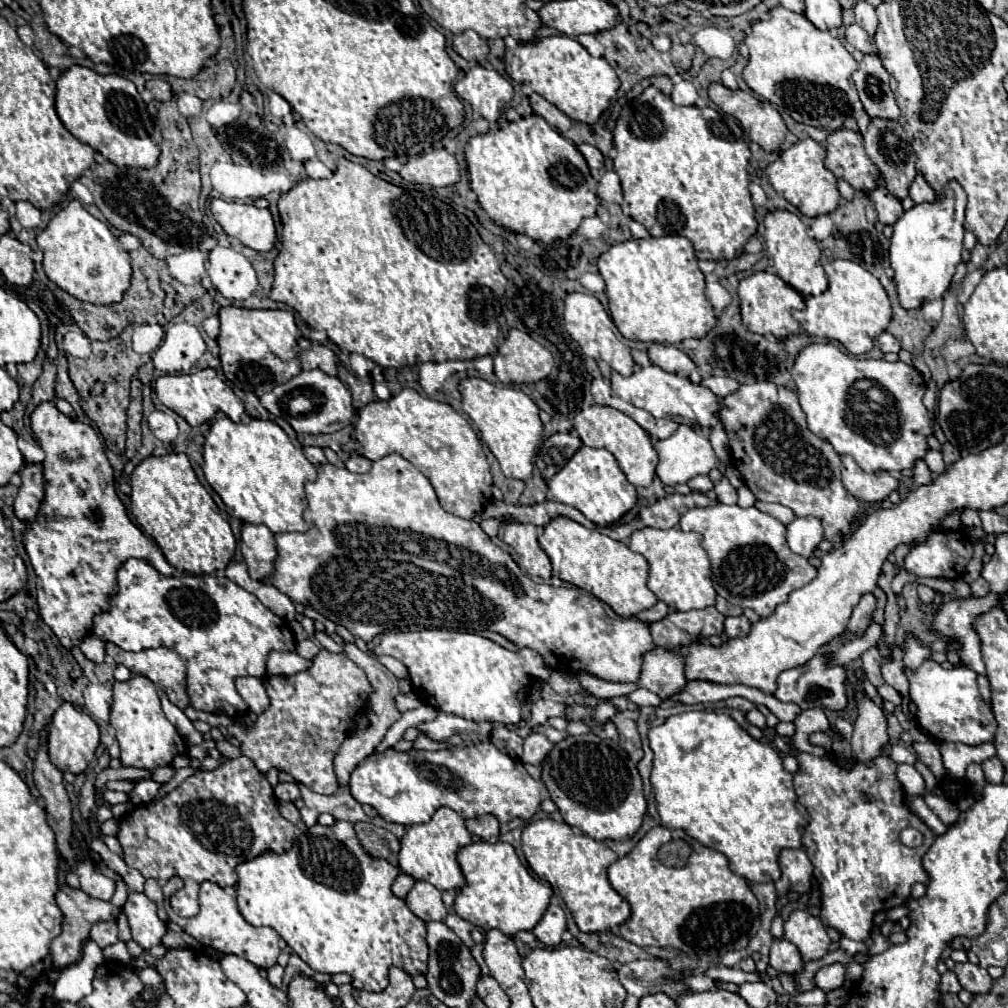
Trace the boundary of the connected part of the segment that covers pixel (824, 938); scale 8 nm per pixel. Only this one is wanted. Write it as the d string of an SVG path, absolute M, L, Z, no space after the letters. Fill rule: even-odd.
M805 909L791 911L789 919L785 921L785 939L797 945L803 963L821 959L831 947L831 939L823 923Z

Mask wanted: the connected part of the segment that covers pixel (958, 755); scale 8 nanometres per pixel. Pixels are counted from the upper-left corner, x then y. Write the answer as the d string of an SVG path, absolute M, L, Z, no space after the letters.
M941 743L941 757L945 765L945 773L951 781L963 781L965 769L969 763L983 763L985 759L995 755L993 743L983 743L977 747L969 747L963 743Z

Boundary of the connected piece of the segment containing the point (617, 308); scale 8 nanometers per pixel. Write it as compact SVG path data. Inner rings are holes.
M663 235L663 237L647 237L647 239L631 239L613 245L599 257L599 273L605 281L605 291L609 297L609 313L619 333L625 339L635 341L653 341L653 343L681 343L687 337L705 337L713 325L717 325L717 317L713 313L711 303L705 297L705 277L697 267L697 257L693 245L687 237L681 235Z

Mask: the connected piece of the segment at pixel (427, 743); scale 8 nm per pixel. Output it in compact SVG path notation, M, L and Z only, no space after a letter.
M419 735L419 737L415 739L413 747L415 747L415 749L445 749L445 747L449 747L449 745L447 745L447 743L437 743L437 741L431 741L431 739L425 737L425 735Z

